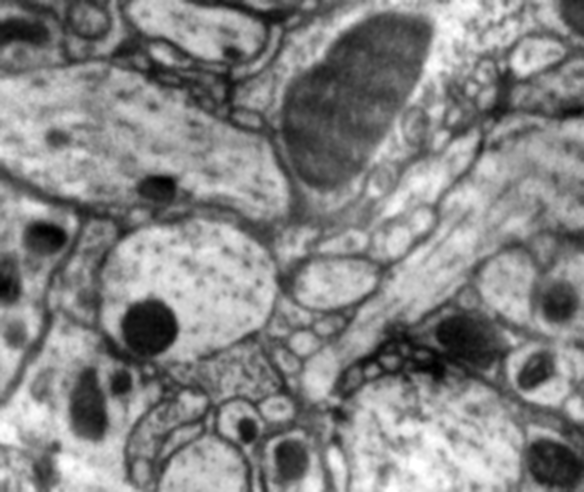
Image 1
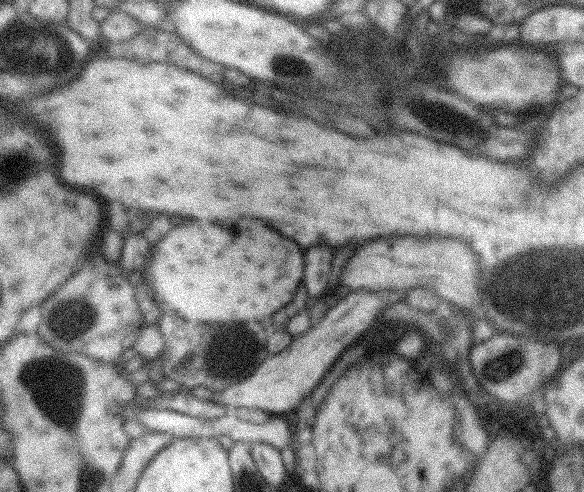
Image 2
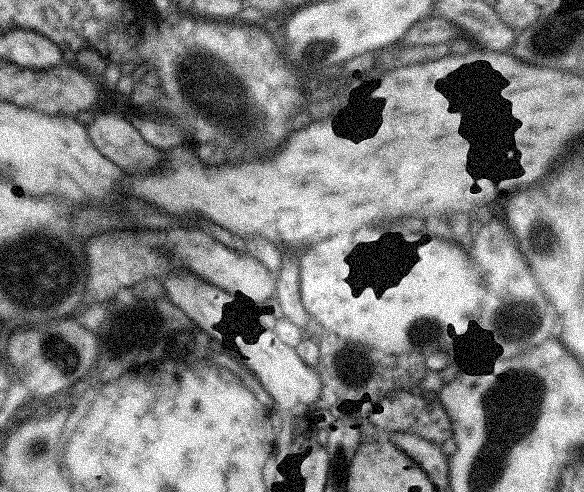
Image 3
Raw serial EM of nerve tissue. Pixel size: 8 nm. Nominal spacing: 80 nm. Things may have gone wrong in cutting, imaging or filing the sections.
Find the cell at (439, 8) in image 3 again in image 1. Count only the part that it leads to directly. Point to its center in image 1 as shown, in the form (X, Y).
(112, 41)

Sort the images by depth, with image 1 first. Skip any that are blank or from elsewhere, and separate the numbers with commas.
1, 3, 2

